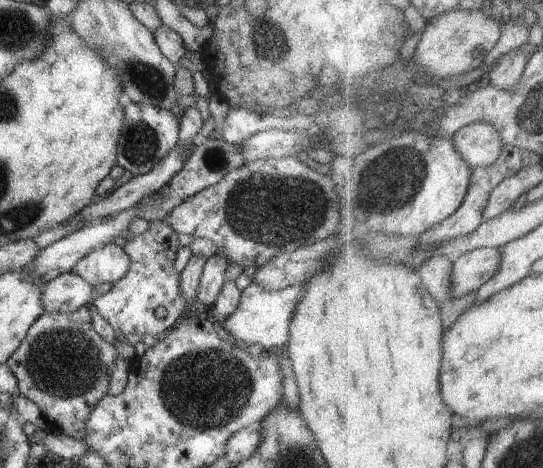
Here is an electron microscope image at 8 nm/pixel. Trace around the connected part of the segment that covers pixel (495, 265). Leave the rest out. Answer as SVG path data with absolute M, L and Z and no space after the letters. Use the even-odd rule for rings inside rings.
M482 247L463 254L455 261L453 298L479 291L502 266L503 250L499 247Z

